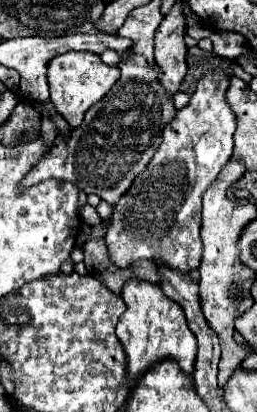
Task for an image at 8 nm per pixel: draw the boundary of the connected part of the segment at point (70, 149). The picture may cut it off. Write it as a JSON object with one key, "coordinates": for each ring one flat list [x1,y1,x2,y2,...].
{"coordinates":[[121,55,121,77,111,91,95,103,83,123,71,129,67,137,59,135,51,151,27,173,23,185,35,185,43,179,71,181,85,193,95,193,103,201,117,205,119,197,127,193,135,177,145,171,161,143,161,133,175,117,173,97,159,83,159,67,149,65,143,55]]}

